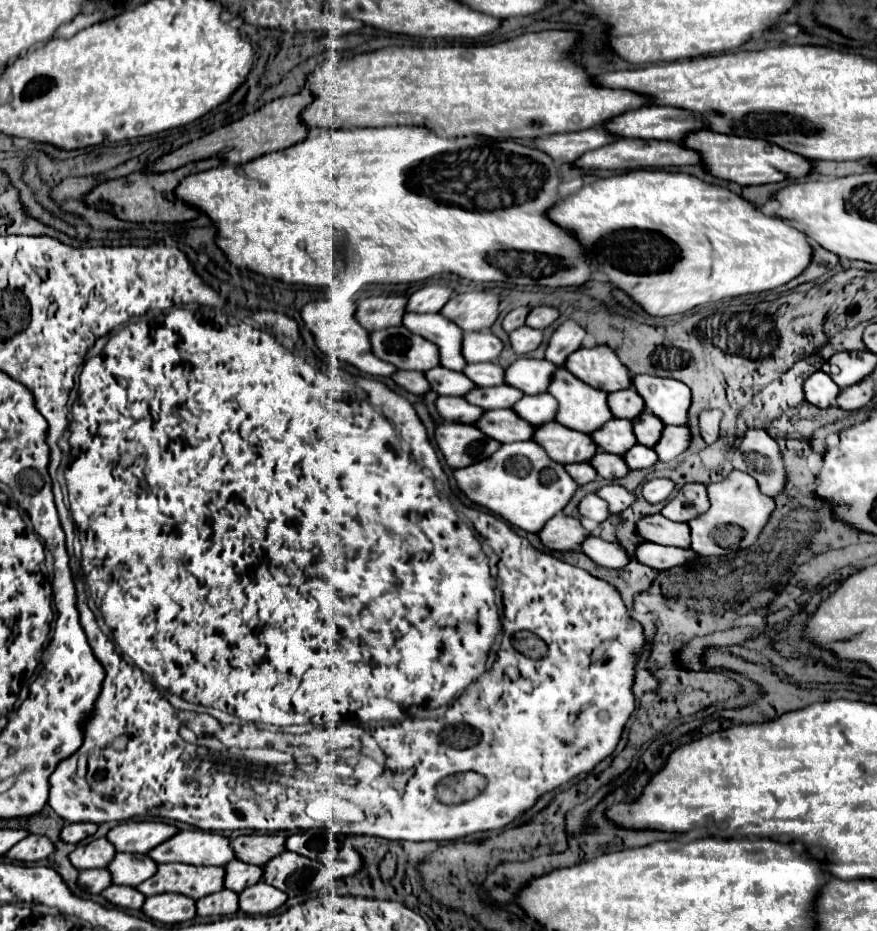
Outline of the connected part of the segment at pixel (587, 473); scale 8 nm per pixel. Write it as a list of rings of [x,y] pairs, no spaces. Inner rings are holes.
[[[575,462],[575,464],[567,464],[565,468],[577,484],[589,484],[599,476],[589,462]]]

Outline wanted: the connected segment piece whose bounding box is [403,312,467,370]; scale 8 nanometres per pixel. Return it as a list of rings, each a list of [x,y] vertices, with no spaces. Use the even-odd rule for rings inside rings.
[[[407,312],[403,316],[403,326],[439,346],[441,366],[451,370],[463,370],[467,366],[463,360],[463,330],[457,324],[451,324],[443,314]]]

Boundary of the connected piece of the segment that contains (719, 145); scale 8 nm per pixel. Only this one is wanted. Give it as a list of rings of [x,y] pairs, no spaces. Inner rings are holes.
[[[701,130],[701,132],[689,134],[683,140],[683,144],[687,148],[697,150],[703,156],[703,164],[713,176],[721,180],[737,182],[741,186],[797,180],[813,172],[811,160],[803,160],[803,156],[795,156],[793,152],[787,152],[785,148],[777,148],[777,144],[767,144],[765,140],[755,140],[755,138],[745,138],[745,136],[727,136],[727,134],[719,134],[711,130]]]

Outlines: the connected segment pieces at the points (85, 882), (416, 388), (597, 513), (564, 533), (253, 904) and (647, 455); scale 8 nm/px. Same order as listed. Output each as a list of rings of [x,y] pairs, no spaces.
[[[89,868],[89,870],[83,870],[79,874],[79,886],[83,886],[91,894],[99,894],[107,886],[111,886],[111,872],[107,868],[99,868],[99,870],[91,870]]]
[[[399,370],[393,374],[393,380],[413,394],[425,394],[431,390],[431,384],[427,384],[425,372],[411,372],[411,370],[403,372],[403,370]]]
[[[597,494],[585,496],[585,498],[581,500],[581,504],[579,504],[579,512],[581,512],[581,516],[595,520],[597,524],[601,524],[603,520],[607,520],[607,516],[609,516],[607,502],[605,502],[603,498],[599,498]]]
[[[557,514],[539,532],[541,542],[549,550],[579,550],[583,540],[589,536],[579,518]]]
[[[265,882],[253,884],[239,894],[239,908],[245,914],[269,914],[287,900],[287,894]]]
[[[635,444],[627,454],[625,454],[625,462],[631,470],[639,470],[639,468],[651,468],[657,462],[657,454],[653,452],[653,448],[647,448],[643,444]]]

